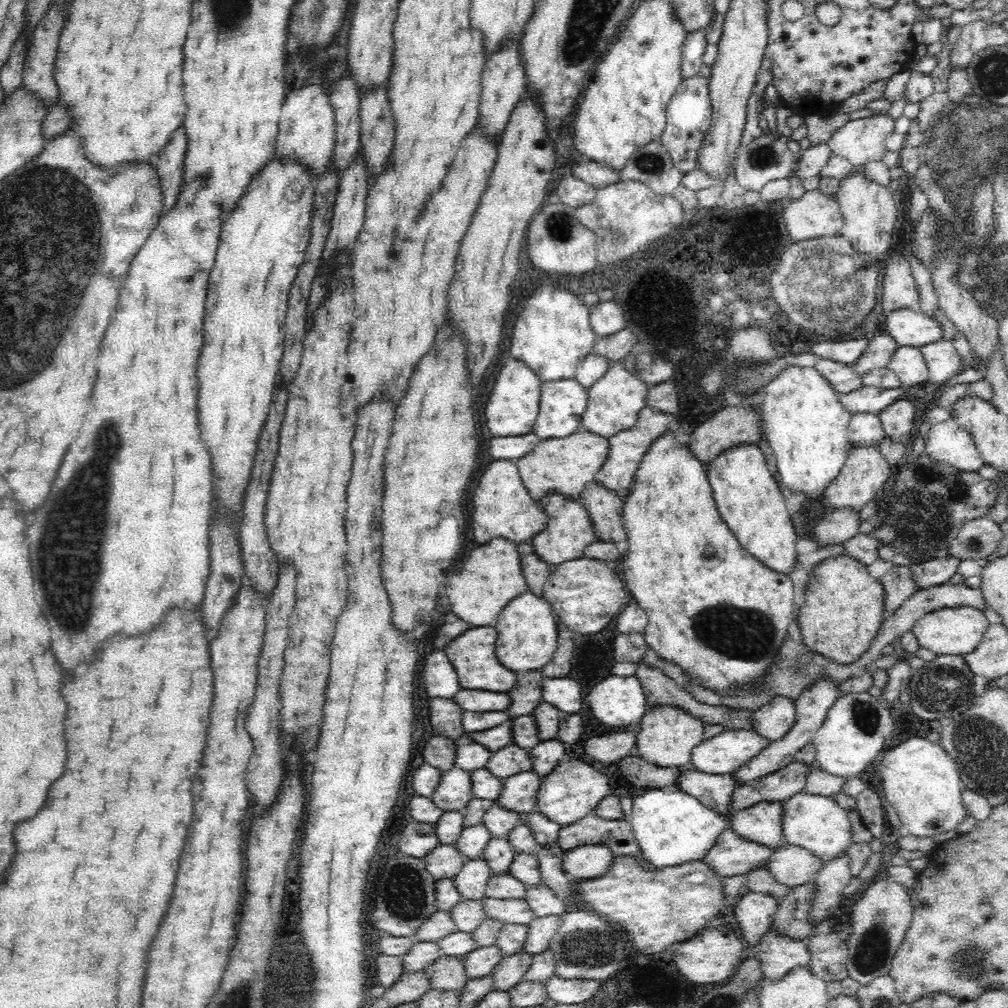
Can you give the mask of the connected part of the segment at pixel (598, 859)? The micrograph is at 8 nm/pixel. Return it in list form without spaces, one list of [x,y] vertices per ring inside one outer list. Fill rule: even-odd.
[[[586,844],[563,854],[562,869],[574,884],[579,880],[594,880],[602,877],[610,870],[612,859],[615,857],[606,846]]]

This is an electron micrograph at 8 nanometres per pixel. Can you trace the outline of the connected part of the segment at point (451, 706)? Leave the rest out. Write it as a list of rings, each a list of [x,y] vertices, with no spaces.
[[[429,698],[430,724],[436,734],[446,738],[458,738],[464,734],[462,728],[463,708],[451,698]]]

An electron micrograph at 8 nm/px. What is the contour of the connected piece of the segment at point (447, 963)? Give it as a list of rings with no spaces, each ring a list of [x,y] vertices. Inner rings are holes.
[[[440,955],[428,968],[423,970],[428,975],[434,990],[460,990],[468,978],[462,957]]]

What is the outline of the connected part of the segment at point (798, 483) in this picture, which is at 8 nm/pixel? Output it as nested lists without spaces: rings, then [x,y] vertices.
[[[796,365],[787,366],[779,376],[766,384],[761,394],[764,438],[777,464],[779,482],[790,492],[802,492],[808,500],[821,499],[826,486],[839,476],[846,463],[850,448],[848,427],[852,414],[842,407],[838,398],[839,394],[818,370]]]

